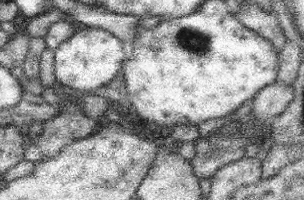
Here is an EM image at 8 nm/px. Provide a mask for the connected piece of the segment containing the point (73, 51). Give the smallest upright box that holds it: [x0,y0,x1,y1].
[54,28,124,95]

